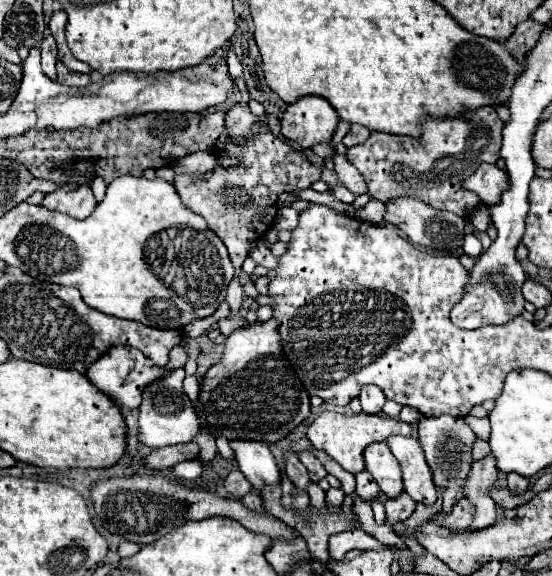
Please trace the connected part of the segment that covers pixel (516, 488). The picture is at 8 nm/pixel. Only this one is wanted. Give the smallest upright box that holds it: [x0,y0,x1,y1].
[507,474,529,494]

